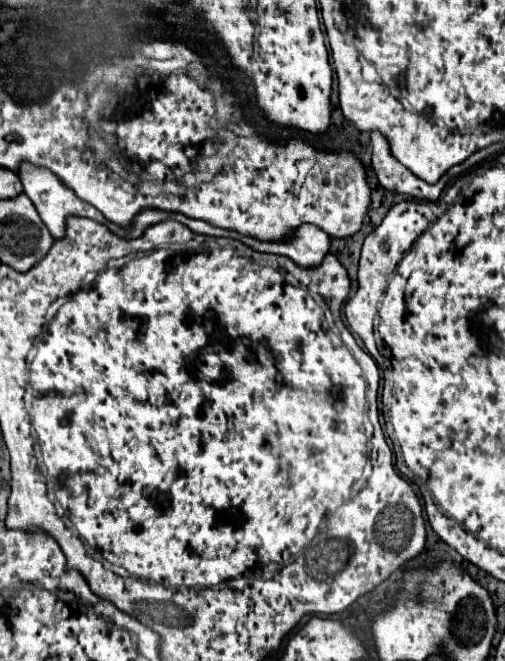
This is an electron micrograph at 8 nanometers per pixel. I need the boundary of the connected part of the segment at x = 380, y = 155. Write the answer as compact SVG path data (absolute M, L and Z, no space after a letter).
M374 130L370 134L372 142L372 168L378 176L378 182L386 190L394 190L400 194L408 194L418 200L438 200L446 180L440 180L436 184L428 184L416 174L412 174L406 166L398 164L398 160L390 152L388 140L382 136L382 132Z

